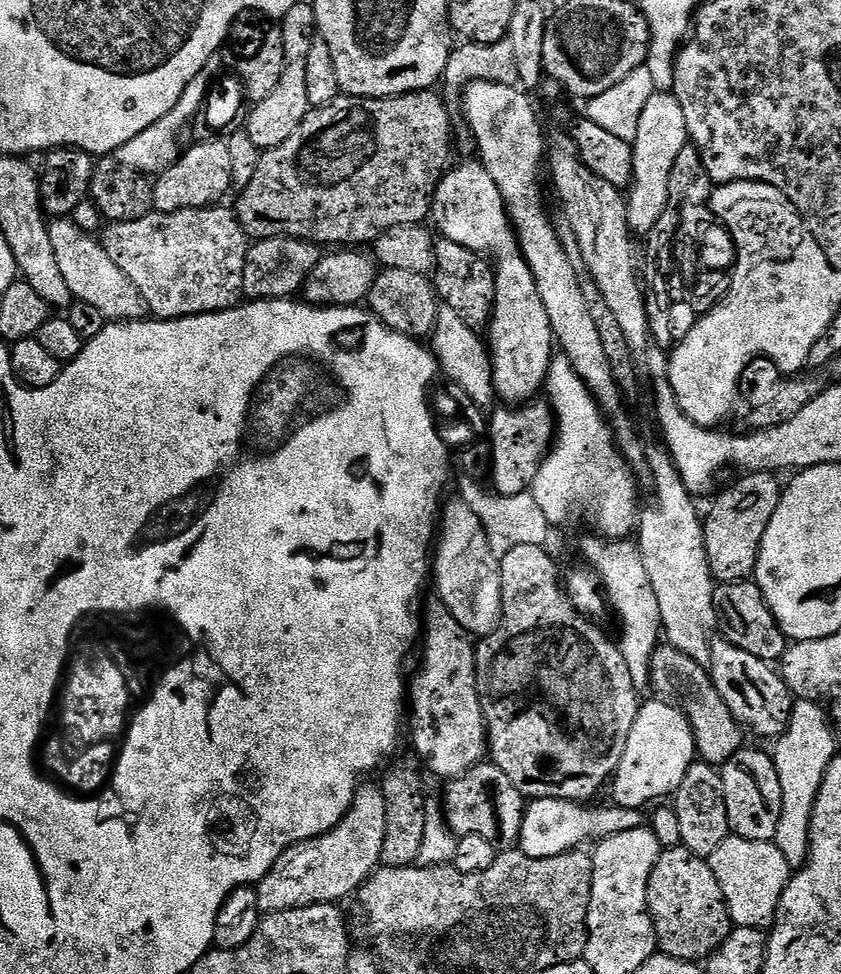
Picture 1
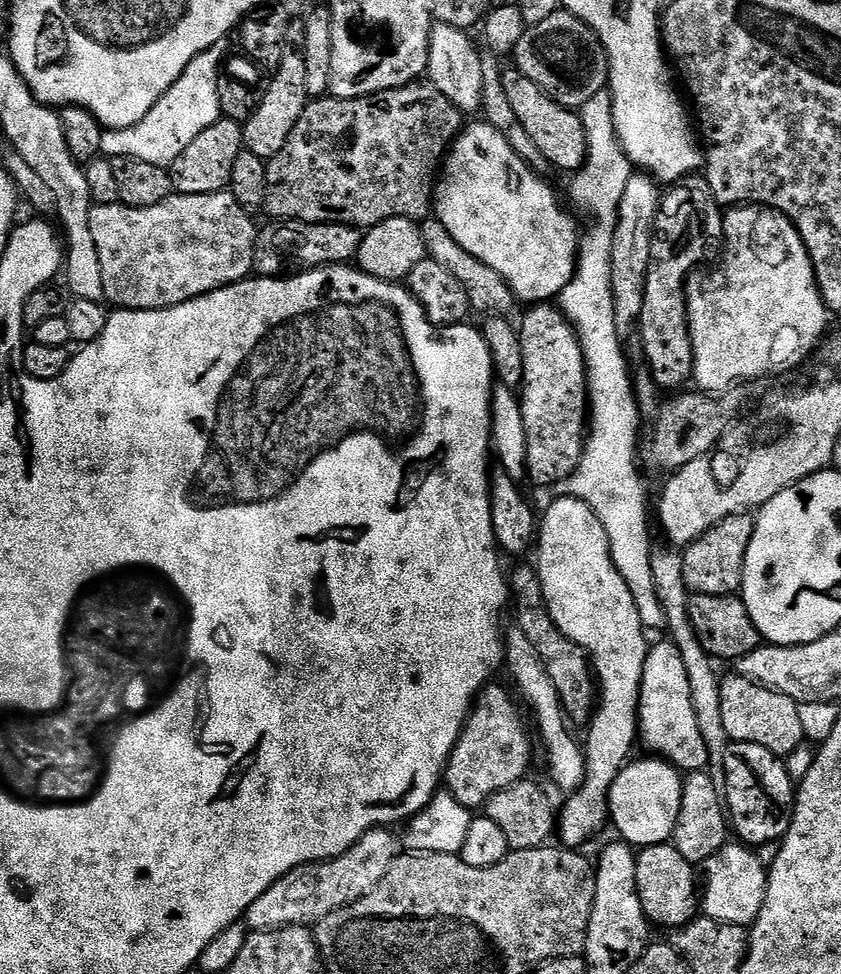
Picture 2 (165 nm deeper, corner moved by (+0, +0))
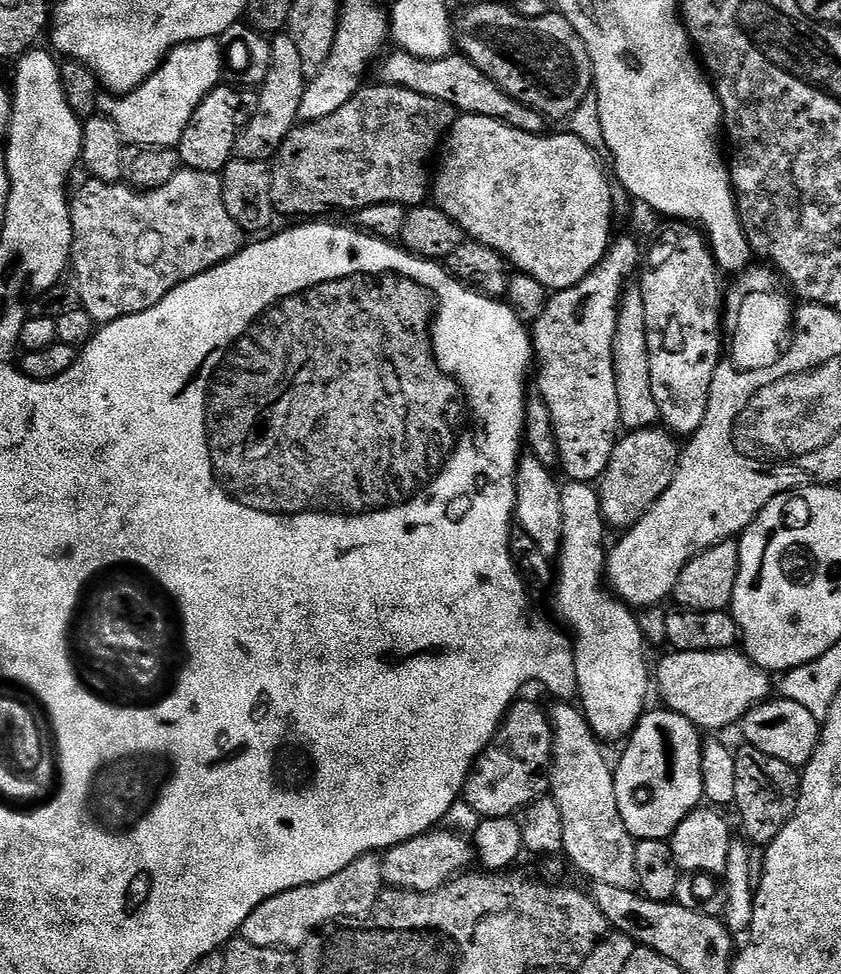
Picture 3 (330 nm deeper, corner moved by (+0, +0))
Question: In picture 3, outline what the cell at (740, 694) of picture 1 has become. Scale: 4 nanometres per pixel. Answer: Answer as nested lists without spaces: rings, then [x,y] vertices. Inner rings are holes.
[[[769,698],[763,704],[756,704],[744,715],[738,725],[738,731],[744,735],[744,744],[762,750],[762,754],[770,754],[770,758],[778,758],[778,762],[786,762],[794,769],[803,769],[810,762],[814,750],[820,741],[822,724],[806,710],[806,706],[798,706],[798,702],[790,702],[783,698]]]

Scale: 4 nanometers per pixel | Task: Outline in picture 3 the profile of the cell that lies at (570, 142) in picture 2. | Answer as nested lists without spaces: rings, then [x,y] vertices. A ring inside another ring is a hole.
[[[403,50],[395,51],[392,53],[389,51],[379,61],[379,83],[414,90],[414,94],[426,94],[426,98],[438,98],[455,108],[457,113],[465,116],[494,118],[494,122],[502,122],[506,126],[510,126],[514,130],[522,130],[526,134],[539,136],[545,131],[545,117],[535,112],[530,106],[510,98],[510,94],[503,92],[486,73],[478,70],[478,66],[471,64],[465,56],[453,54],[446,58],[427,60]]]

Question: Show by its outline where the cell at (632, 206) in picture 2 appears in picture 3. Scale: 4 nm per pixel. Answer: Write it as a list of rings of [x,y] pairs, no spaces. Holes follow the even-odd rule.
[[[632,286],[620,299],[618,324],[614,330],[614,386],[618,388],[618,414],[625,429],[651,428],[660,420],[658,402],[654,402],[654,390],[650,390],[650,350],[646,346],[646,308],[642,306],[642,294],[639,287]]]

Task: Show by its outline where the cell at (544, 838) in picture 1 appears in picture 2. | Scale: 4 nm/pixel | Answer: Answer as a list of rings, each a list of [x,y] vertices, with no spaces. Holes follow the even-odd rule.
[[[557,495],[556,501],[549,506],[544,512],[544,518],[538,524],[538,548],[540,546],[540,564],[538,563],[538,571],[540,573],[540,585],[542,586],[542,594],[544,595],[544,606],[547,608],[550,618],[558,626],[558,630],[566,638],[573,640],[583,652],[588,654],[589,660],[592,662],[592,670],[594,673],[594,679],[598,685],[598,703],[595,705],[594,711],[590,717],[590,723],[588,728],[588,744],[583,745],[584,749],[584,782],[567,797],[568,800],[564,804],[564,809],[561,807],[558,812],[558,840],[563,847],[573,850],[579,849],[580,844],[584,844],[591,838],[595,832],[600,832],[604,828],[604,823],[607,825],[610,820],[610,809],[608,806],[608,795],[612,789],[612,784],[618,778],[618,774],[623,768],[629,764],[633,759],[634,753],[632,753],[632,747],[637,747],[638,733],[640,730],[640,691],[642,690],[642,674],[644,673],[644,667],[646,666],[646,654],[650,647],[650,640],[647,640],[646,629],[642,624],[642,620],[638,616],[638,609],[634,604],[634,597],[630,594],[630,589],[626,586],[626,582],[623,581],[622,575],[618,574],[618,570],[615,569],[614,561],[611,557],[610,539],[607,538],[606,529],[602,526],[602,522],[598,520],[598,515],[594,510],[590,508],[584,501],[580,501],[576,497]]]

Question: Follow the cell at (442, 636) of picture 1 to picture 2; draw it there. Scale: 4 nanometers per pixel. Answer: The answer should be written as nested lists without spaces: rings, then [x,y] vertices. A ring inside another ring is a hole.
[[[488,683],[476,696],[472,712],[444,768],[443,787],[458,798],[462,806],[473,810],[483,809],[498,790],[506,790],[506,786],[525,779],[532,764],[532,740],[528,737],[524,716],[512,701],[513,693],[496,683]]]

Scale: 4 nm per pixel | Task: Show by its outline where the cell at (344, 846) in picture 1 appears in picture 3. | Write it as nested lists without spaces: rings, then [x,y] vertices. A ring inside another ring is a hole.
[[[379,855],[363,856],[350,862],[346,870],[338,870],[334,878],[274,894],[274,898],[262,902],[262,906],[246,918],[238,933],[239,939],[259,948],[298,950],[317,930],[333,922],[365,915],[376,905],[380,893],[386,888],[380,862]]]

